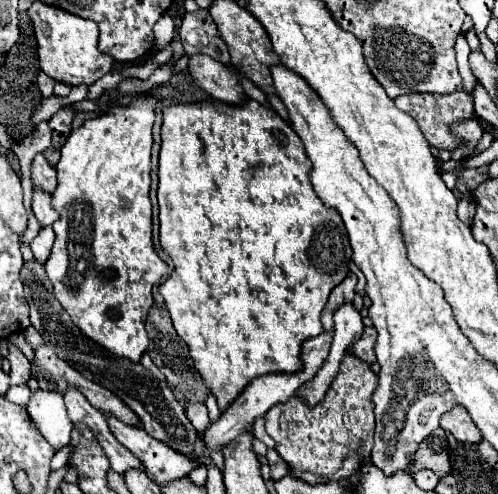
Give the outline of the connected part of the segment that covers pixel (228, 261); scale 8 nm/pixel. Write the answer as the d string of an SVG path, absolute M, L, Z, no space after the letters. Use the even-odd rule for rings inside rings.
M246 100L242 106L230 106L222 102L202 102L202 104L172 104L162 110L162 148L160 148L160 170L158 170L158 204L160 204L160 242L164 252L174 262L172 276L160 286L160 294L166 302L166 310L174 322L176 334L188 344L190 358L194 368L202 376L210 394L214 394L220 412L224 412L236 396L258 376L264 374L294 374L302 370L302 344L304 340L318 336L324 328L320 322L320 314L328 300L328 294L334 286L338 286L346 274L348 264L352 262L352 248L348 244L346 228L338 216L338 212L328 210L322 200L316 196L312 182L308 180L308 172L312 164L304 152L302 140L296 136L290 124L286 124L274 110L258 104L256 100Z

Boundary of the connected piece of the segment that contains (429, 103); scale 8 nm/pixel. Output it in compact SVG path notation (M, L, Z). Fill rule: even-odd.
M462 90L452 92L452 94L444 94L444 96L440 96L440 94L404 94L404 96L398 96L394 100L394 104L396 104L396 108L400 108L402 112L410 114L416 120L422 134L430 142L430 146L434 146L438 150L454 150L454 148L458 148L462 144L462 140L452 134L450 126L454 122L460 122L460 120L476 118L472 96L462 92Z

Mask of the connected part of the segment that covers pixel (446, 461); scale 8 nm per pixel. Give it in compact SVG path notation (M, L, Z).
M440 430L436 436L428 436L428 442L422 442L416 456L414 464L410 468L412 472L420 470L432 470L438 478L450 474L450 458L448 458L448 442L444 432Z

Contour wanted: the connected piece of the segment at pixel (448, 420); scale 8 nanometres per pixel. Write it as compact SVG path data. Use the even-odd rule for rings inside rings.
M456 406L456 408L448 410L448 412L444 412L444 416L440 418L440 426L444 430L448 430L460 442L478 444L482 440L480 430L472 424L472 420L470 420L464 406Z

